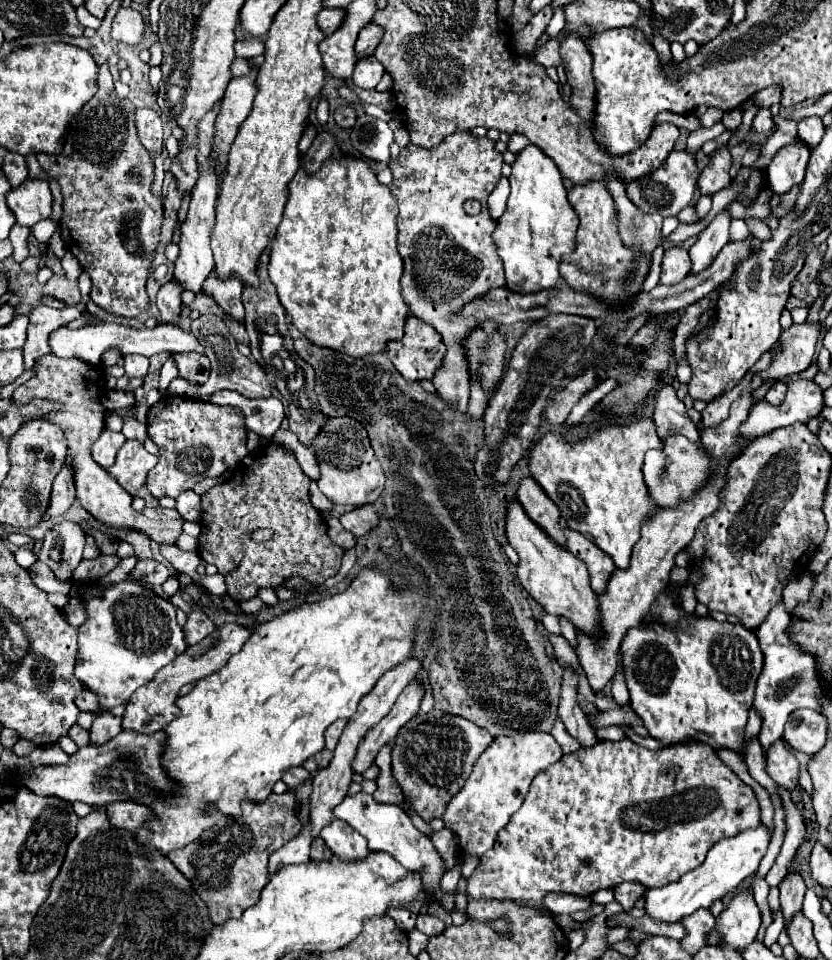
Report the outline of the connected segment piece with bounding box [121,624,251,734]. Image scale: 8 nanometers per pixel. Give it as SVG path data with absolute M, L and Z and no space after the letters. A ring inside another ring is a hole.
M225 624L223 628L217 628L211 636L207 636L201 644L187 646L187 650L181 656L177 656L177 660L173 660L173 664L167 664L165 668L161 668L161 672L157 672L157 676L149 684L145 684L145 688L137 688L137 692L129 698L129 704L125 706L125 714L121 720L123 730L153 734L153 732L165 728L179 714L175 700L179 696L181 686L193 684L193 682L217 672L221 666L227 664L227 660L233 654L237 654L241 650L241 646L247 642L249 636L251 636L249 628L243 628L239 624Z

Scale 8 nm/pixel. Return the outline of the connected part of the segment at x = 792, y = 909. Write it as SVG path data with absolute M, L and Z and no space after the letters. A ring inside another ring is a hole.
M789 874L781 884L779 884L779 892L781 892L781 912L785 918L785 926L791 922L791 918L801 910L803 904L803 894L805 894L805 882L801 878L801 874Z

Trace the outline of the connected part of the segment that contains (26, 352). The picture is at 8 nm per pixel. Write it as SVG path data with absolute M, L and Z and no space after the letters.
M77 304L73 308L63 308L55 310L49 306L37 306L31 316L29 316L29 328L27 328L27 340L23 344L23 360L25 360L25 370L31 370L35 360L51 354L49 348L49 332L61 328L63 324L81 318L83 304Z

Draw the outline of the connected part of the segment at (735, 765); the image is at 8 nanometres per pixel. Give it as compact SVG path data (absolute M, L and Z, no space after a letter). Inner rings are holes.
M717 750L717 754L721 756L721 760L725 760L729 766L731 766L731 770L737 774L737 776L741 776L741 780L747 784L747 786L753 786L755 784L755 780L749 776L749 772L747 772L747 766L743 764L743 758L739 756L739 754L735 754L735 752L729 752L729 750Z

